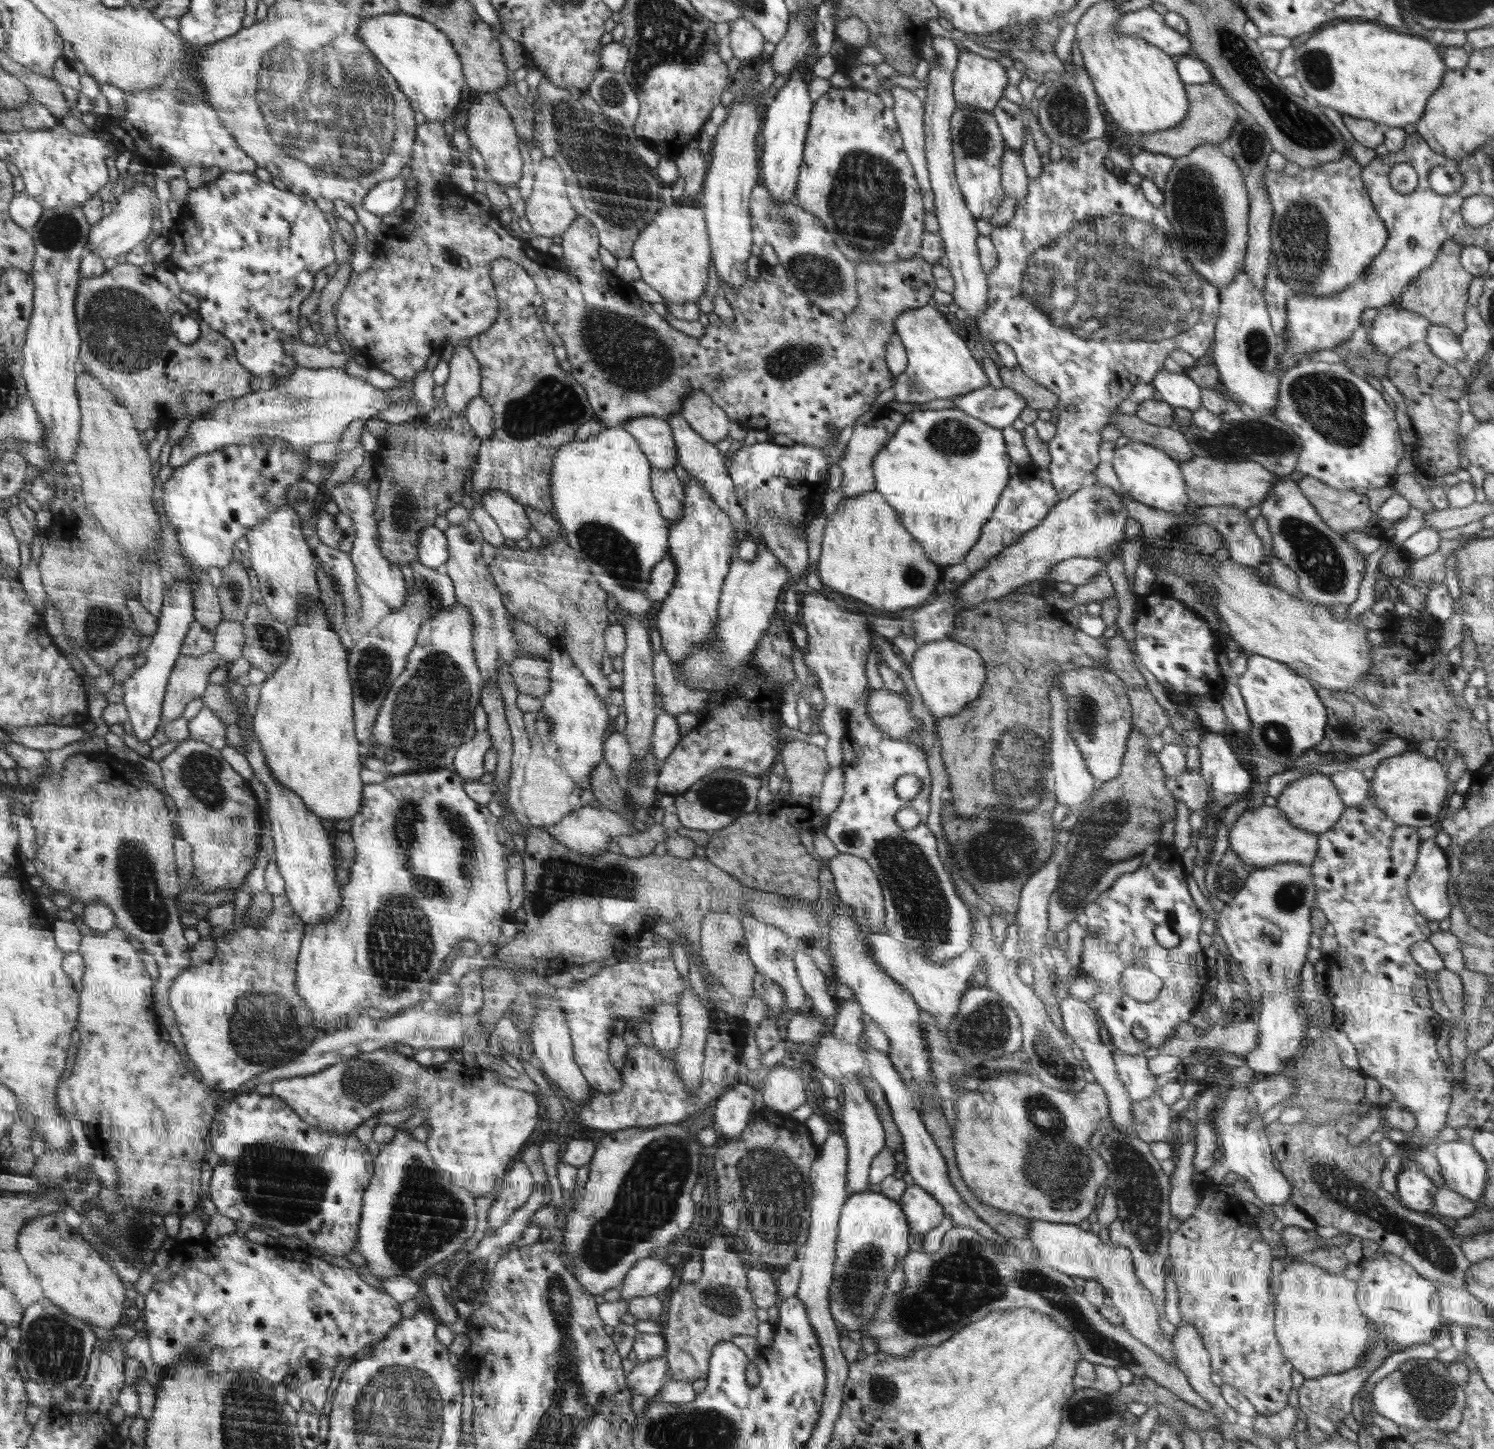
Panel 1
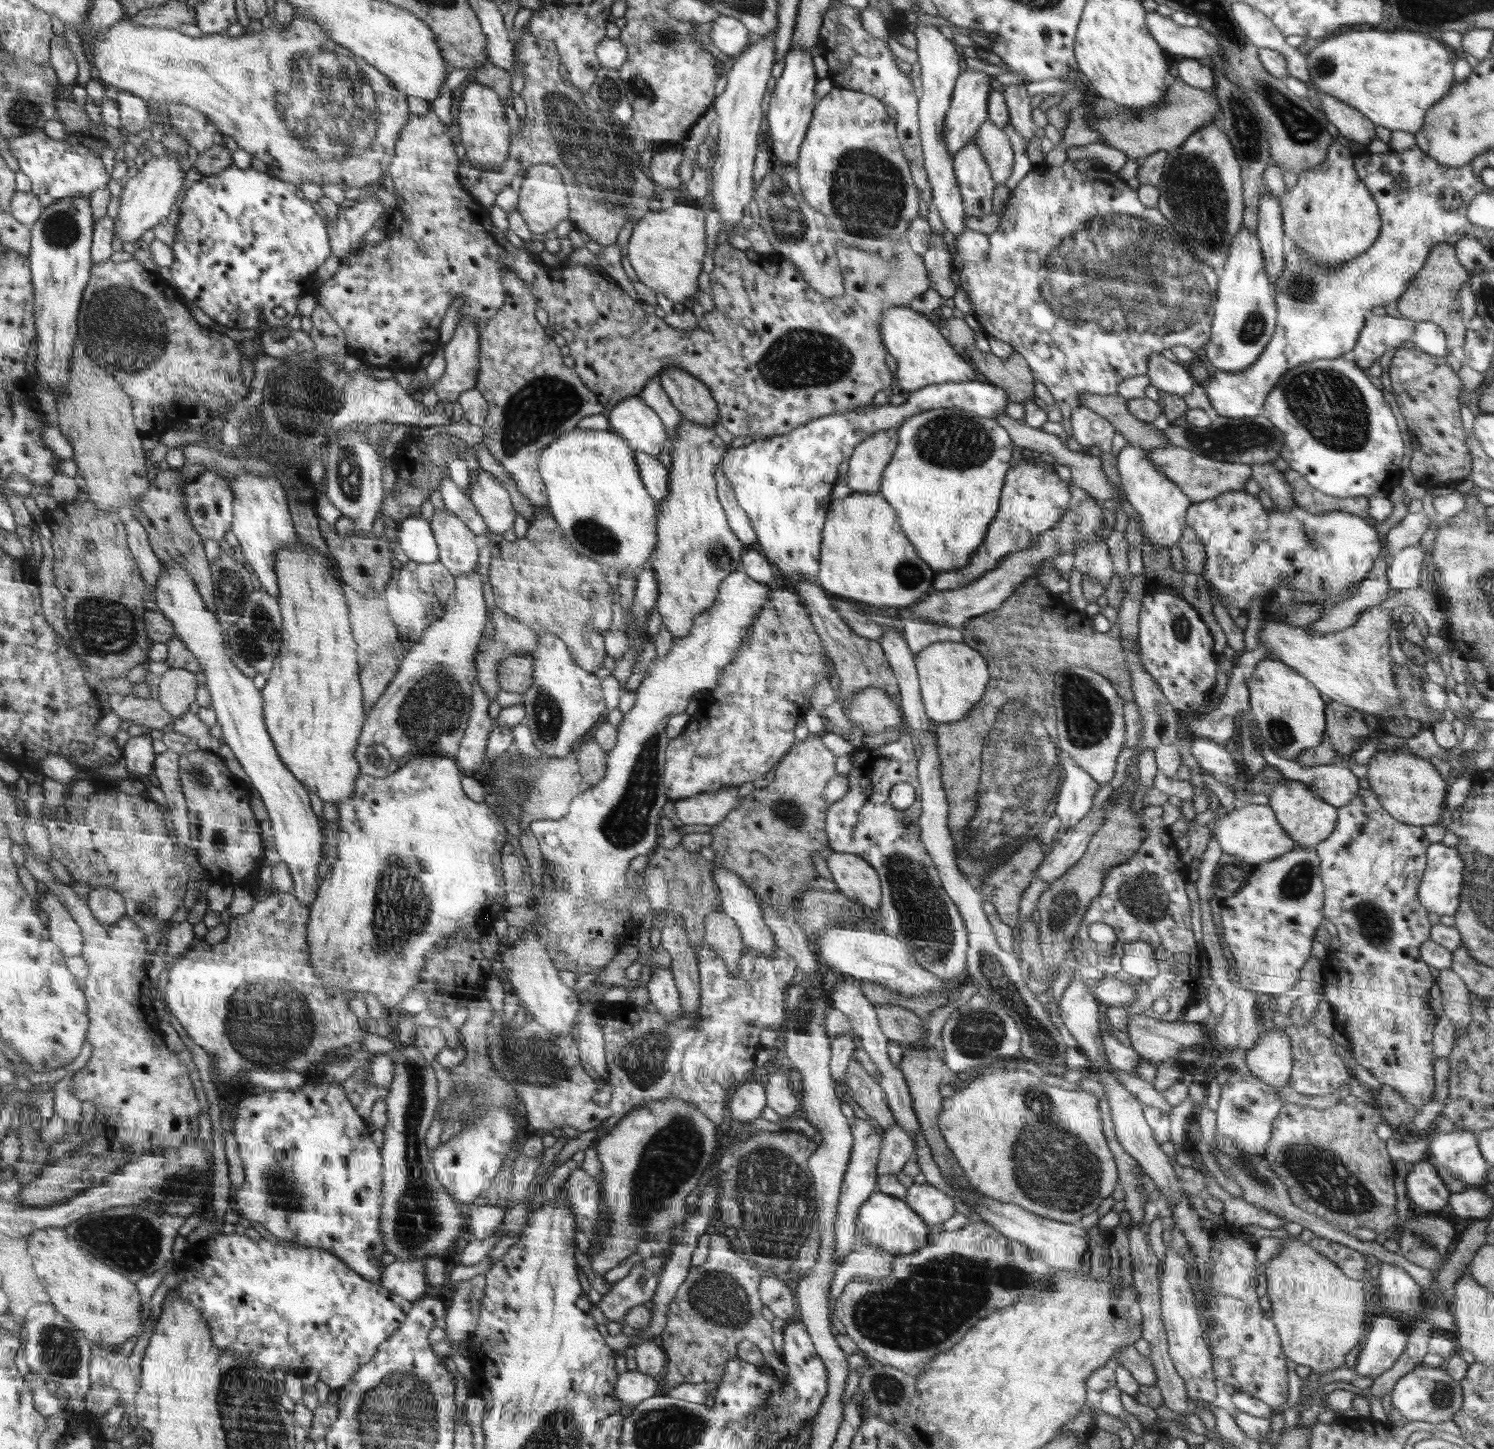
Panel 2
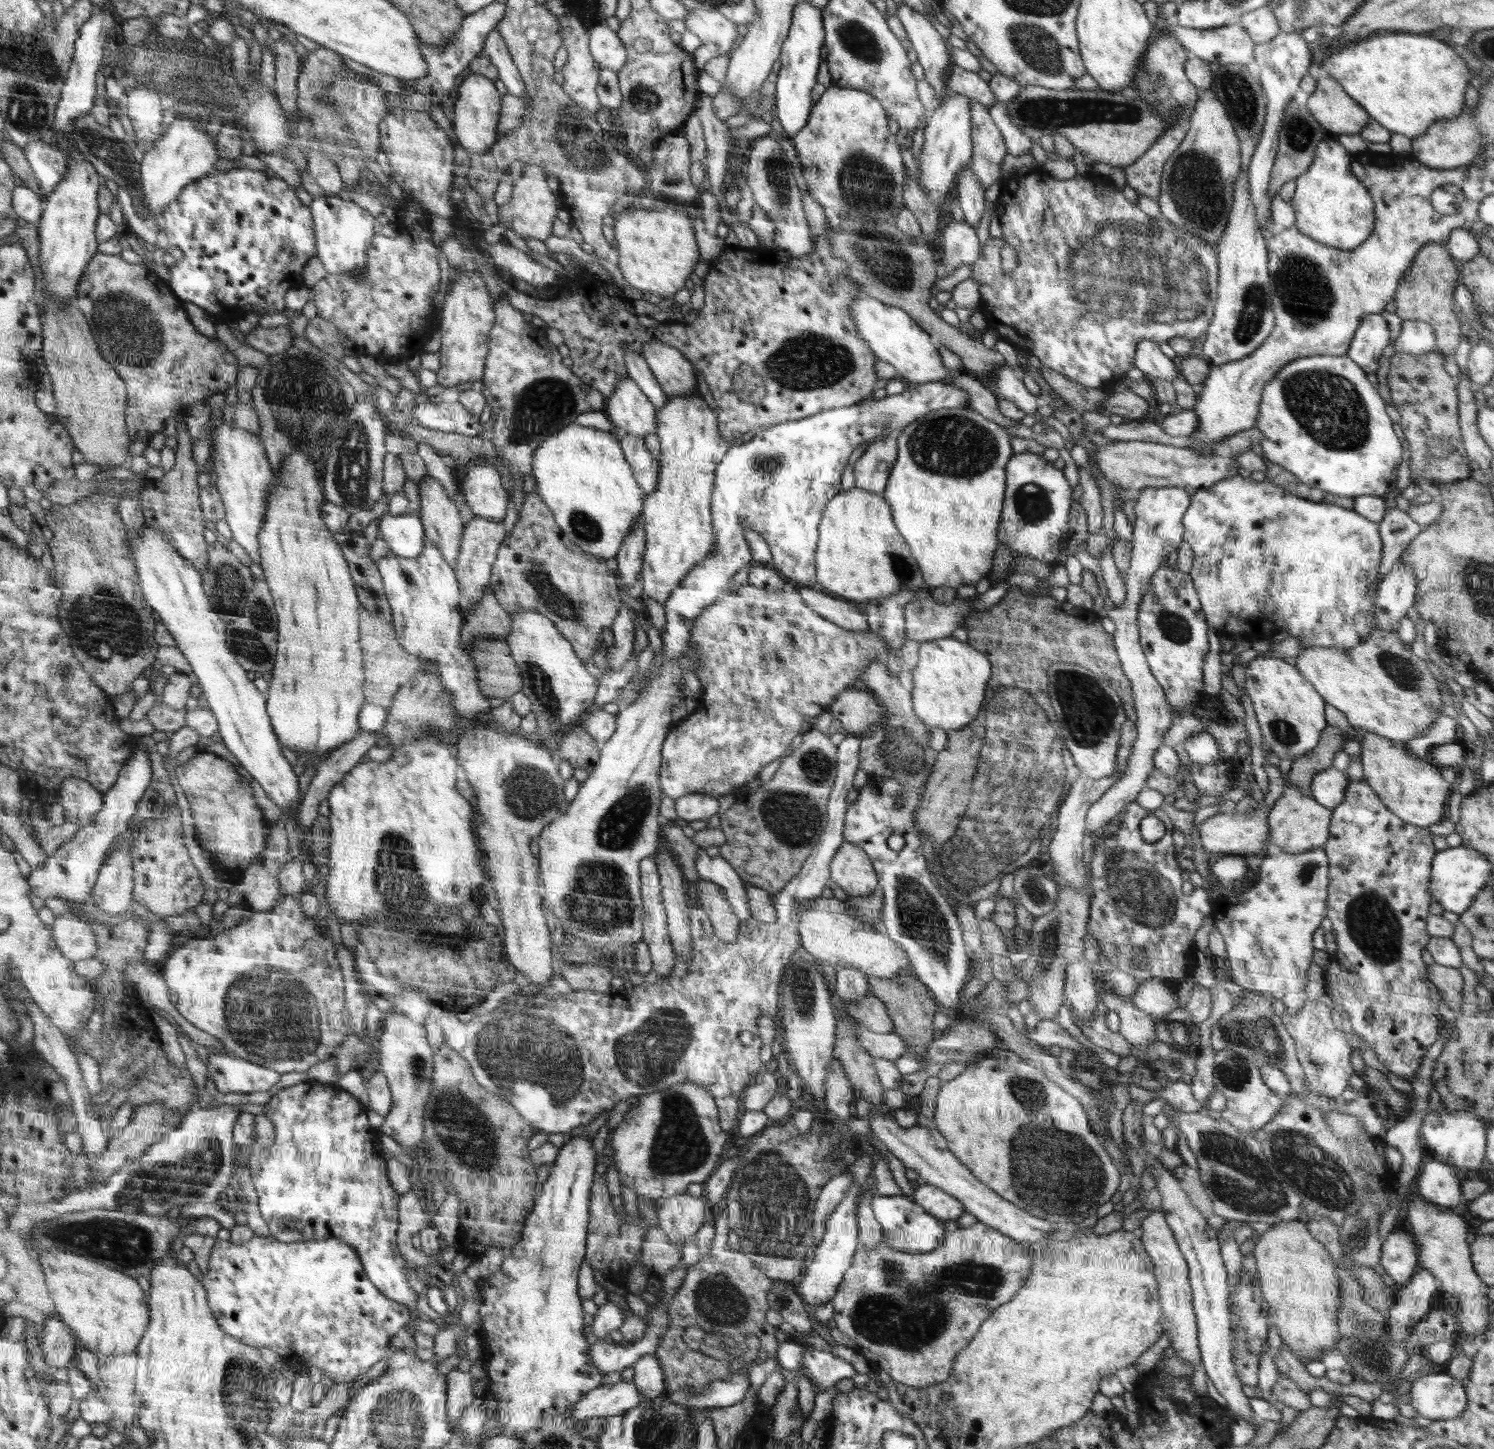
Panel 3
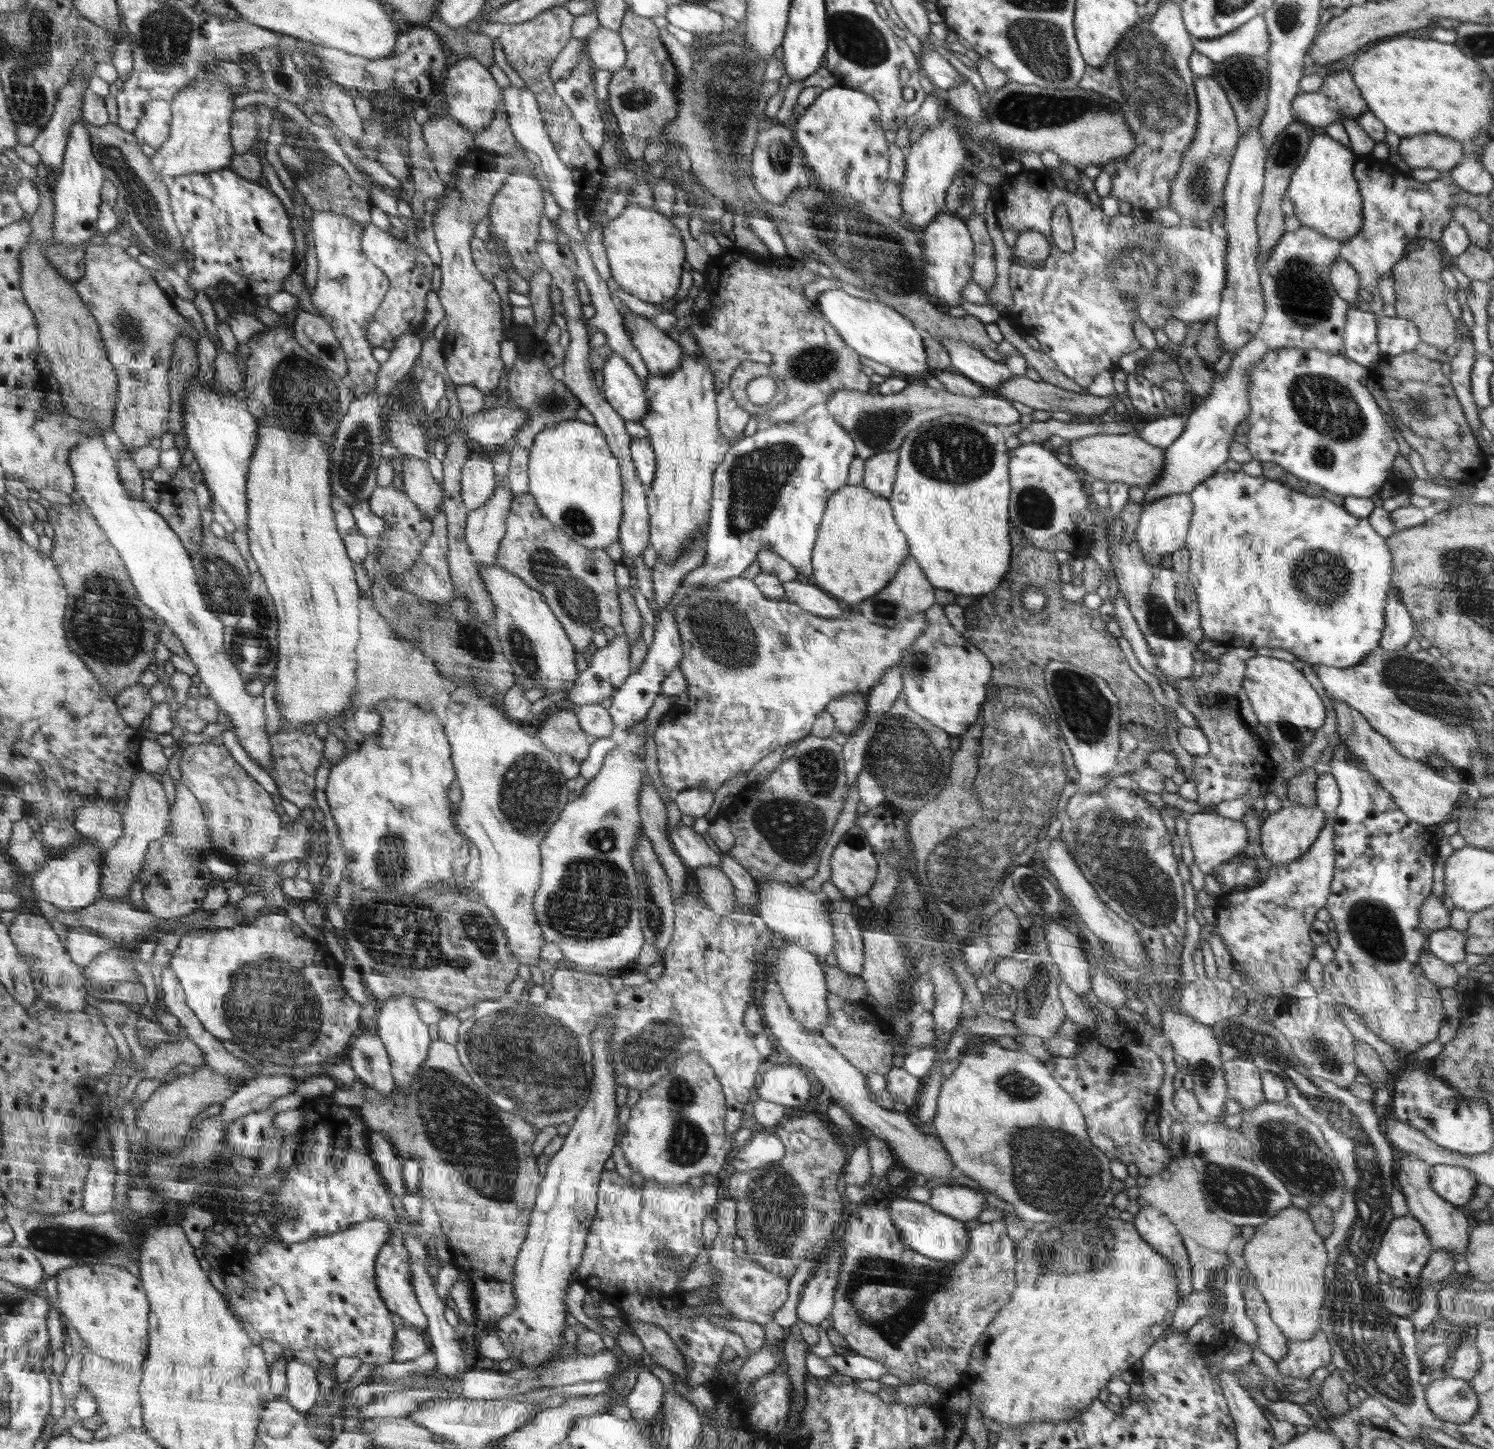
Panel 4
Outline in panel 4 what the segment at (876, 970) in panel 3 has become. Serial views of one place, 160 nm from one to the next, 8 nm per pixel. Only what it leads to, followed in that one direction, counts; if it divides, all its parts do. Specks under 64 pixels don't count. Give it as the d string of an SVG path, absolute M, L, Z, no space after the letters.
M774 881L756 883L760 900L754 910L766 926L816 956L826 957L834 952L834 923L830 919L829 900L820 900L801 886L784 886Z

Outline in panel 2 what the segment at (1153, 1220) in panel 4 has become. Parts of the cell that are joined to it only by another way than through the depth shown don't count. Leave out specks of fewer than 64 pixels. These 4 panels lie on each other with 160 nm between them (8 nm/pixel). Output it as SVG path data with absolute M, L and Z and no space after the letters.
M1167 1247L1161 1267L1162 1275L1159 1278L1161 1319L1165 1326L1164 1334L1167 1337L1171 1361L1192 1399L1213 1402L1217 1397L1213 1360L1207 1345L1206 1332L1197 1312L1196 1298L1189 1285L1187 1262L1183 1260L1180 1251Z

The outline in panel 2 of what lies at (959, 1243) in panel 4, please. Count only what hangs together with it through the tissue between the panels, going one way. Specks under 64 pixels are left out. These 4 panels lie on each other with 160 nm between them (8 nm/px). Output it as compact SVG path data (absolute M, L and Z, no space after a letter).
M882 1192L872 1193L860 1206L857 1218L857 1230L860 1232L861 1238L859 1243L864 1239L870 1241L877 1249L885 1250L886 1252L896 1255L907 1255L914 1253L916 1250L925 1248L928 1245L928 1228L923 1218L916 1214L913 1207L903 1199L894 1197L893 1195L884 1194Z

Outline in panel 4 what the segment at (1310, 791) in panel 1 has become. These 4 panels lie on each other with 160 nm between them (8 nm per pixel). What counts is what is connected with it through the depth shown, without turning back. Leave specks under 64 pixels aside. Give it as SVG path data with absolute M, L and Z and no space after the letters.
M1290 805L1270 814L1263 820L1260 842L1264 856L1275 866L1290 864L1300 858L1314 844L1328 815L1317 806Z

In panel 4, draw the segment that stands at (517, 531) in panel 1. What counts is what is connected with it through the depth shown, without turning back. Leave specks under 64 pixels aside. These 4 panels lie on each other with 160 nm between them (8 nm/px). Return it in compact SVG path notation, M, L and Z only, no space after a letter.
M485 453L472 454L462 467L461 499L464 506L473 511L482 508L496 492L496 476L492 460Z

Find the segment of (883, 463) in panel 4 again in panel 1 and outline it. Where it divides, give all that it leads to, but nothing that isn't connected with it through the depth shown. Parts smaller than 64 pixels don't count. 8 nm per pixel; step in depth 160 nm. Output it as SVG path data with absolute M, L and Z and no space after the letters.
M885 405L880 410L871 411L857 419L857 422L852 426L852 438L850 438L844 455L838 463L842 469L842 483L839 489L844 492L844 498L874 491L875 480L872 472L872 461L878 452L884 449L888 441L894 437L905 418L900 412L896 412Z

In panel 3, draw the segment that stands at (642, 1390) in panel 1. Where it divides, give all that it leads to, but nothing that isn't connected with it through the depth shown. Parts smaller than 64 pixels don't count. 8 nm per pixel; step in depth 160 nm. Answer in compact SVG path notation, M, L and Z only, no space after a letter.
M618 1382L590 1391L570 1412L572 1422L585 1424L590 1418L612 1417L634 1409L642 1402L642 1394L634 1382Z

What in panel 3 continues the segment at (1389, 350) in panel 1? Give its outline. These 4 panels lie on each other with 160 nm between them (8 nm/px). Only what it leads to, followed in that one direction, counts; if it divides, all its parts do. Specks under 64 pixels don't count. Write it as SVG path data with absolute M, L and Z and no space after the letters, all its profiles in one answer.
M1382 314L1366 315L1353 334L1347 350L1348 358L1373 376L1378 370L1378 360L1382 358L1388 342L1390 342L1388 324Z

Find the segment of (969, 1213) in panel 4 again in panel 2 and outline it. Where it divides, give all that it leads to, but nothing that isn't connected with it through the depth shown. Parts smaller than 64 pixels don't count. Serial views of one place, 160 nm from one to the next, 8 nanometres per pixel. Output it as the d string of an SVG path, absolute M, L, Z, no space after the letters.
M912 1183L908 1186L908 1193L903 1200L913 1207L924 1222L931 1225L943 1223L955 1213L952 1198L928 1183Z

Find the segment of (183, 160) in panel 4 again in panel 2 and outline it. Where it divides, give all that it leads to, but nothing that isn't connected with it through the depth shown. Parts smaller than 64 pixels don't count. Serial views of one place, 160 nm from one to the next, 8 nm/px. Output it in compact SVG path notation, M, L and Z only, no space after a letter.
M166 152L164 156L152 156L151 159L139 167L135 177L130 177L126 182L126 187L121 193L121 204L118 216L114 218L113 234L118 236L123 242L136 244L136 240L152 226L156 226L170 214L174 200L184 184L184 171L180 167L180 160L176 153Z

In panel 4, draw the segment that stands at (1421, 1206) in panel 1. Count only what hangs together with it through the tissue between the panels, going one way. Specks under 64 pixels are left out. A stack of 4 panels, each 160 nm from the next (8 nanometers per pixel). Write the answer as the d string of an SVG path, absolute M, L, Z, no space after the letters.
M1433 1165L1430 1174L1432 1188L1448 1202L1467 1207L1478 1181L1467 1168L1452 1165Z

